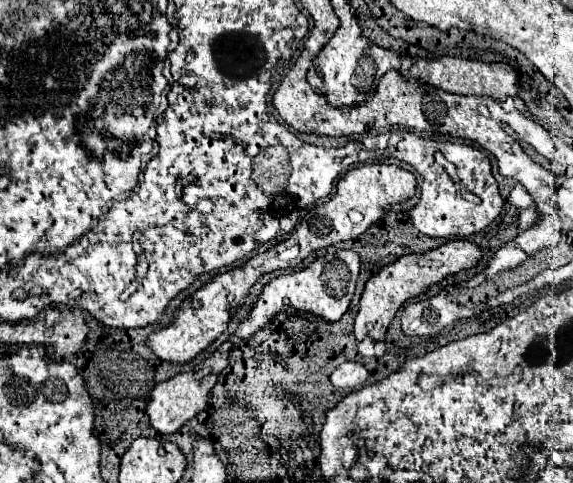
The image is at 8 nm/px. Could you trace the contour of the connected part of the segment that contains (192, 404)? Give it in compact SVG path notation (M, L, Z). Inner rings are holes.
M223 343L211 357L207 357L207 369L209 373L205 373L205 377L201 379L195 379L195 371L193 369L187 369L187 371L181 371L177 375L173 375L171 379L165 379L165 381L159 381L153 391L151 391L151 397L147 399L147 415L149 415L149 423L161 433L161 435L169 435L169 433L175 433L183 423L187 423L195 413L199 413L201 409L207 407L207 393L209 389L213 387L217 375L211 373L215 369L221 369L225 365L225 351L227 351L229 343Z

